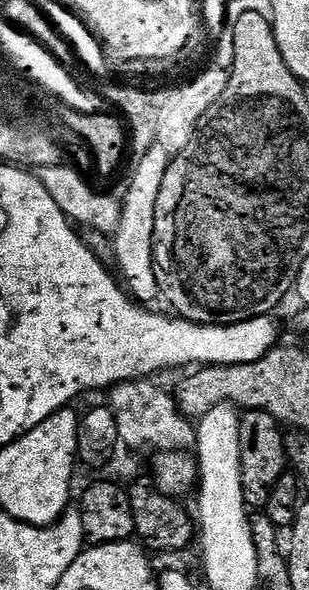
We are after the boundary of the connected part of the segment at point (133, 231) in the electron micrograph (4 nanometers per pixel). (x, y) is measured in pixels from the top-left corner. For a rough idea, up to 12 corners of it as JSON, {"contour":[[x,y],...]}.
{"contour":[[152,145],[122,196],[113,263],[131,298],[151,305],[157,193],[172,152]]}

